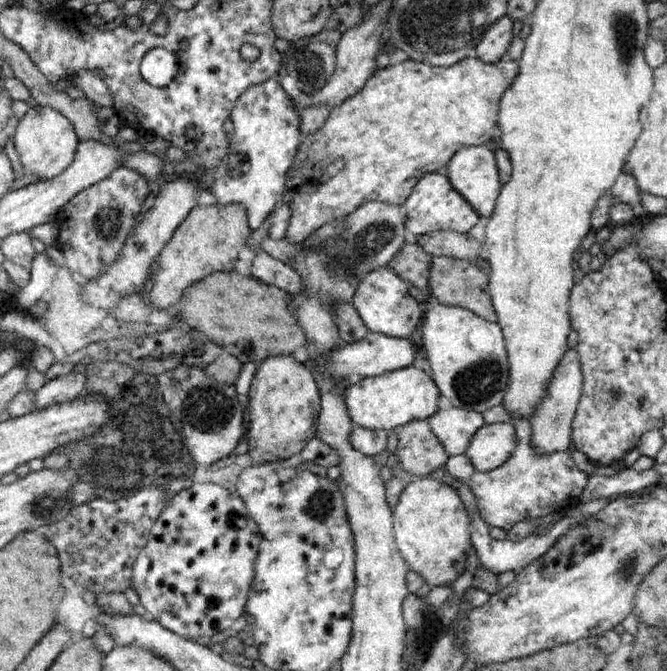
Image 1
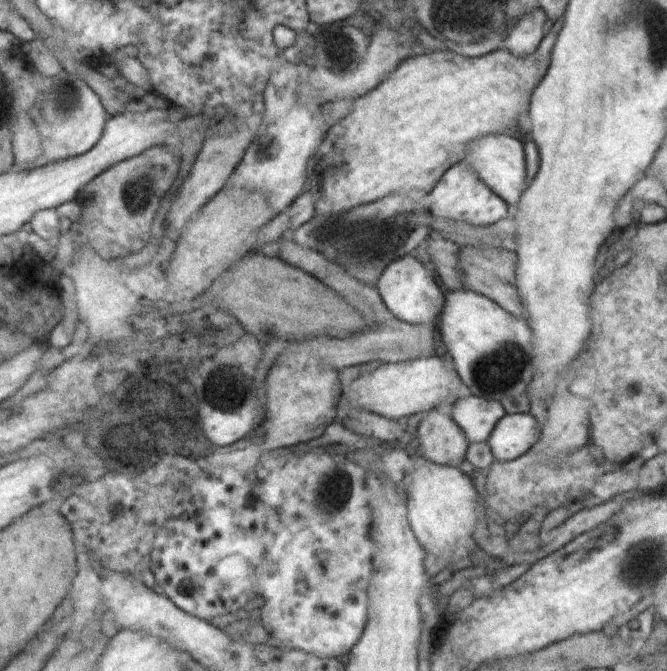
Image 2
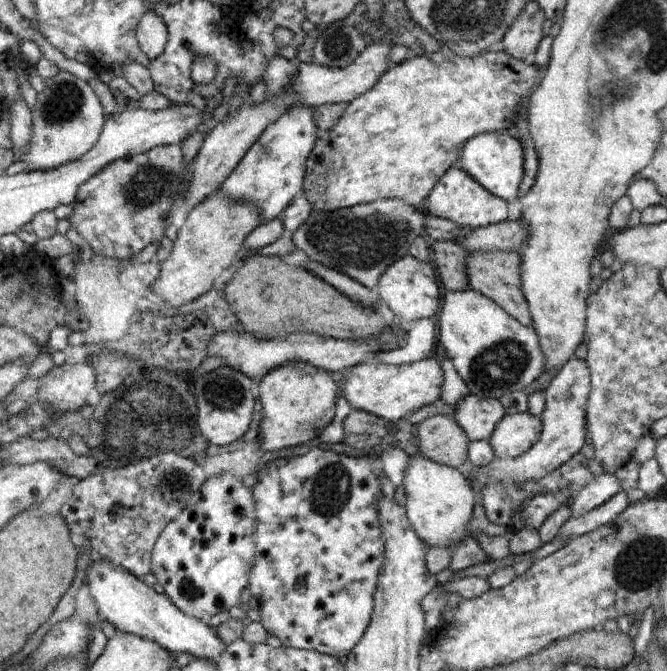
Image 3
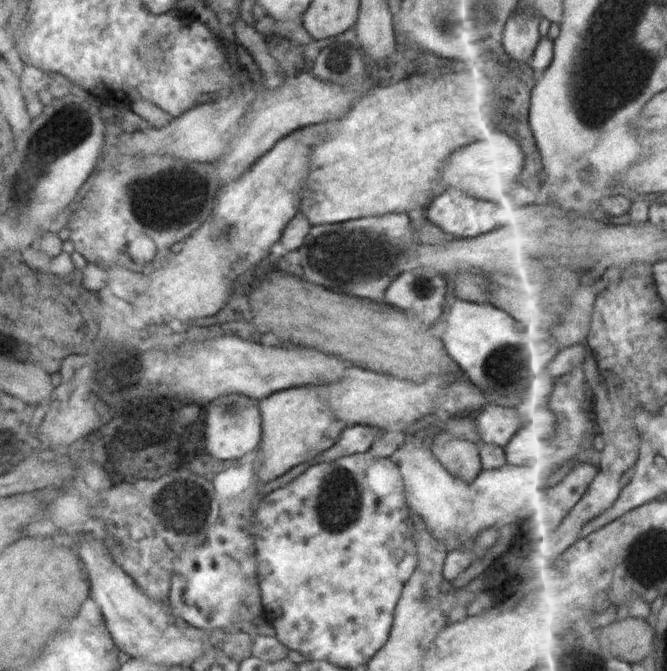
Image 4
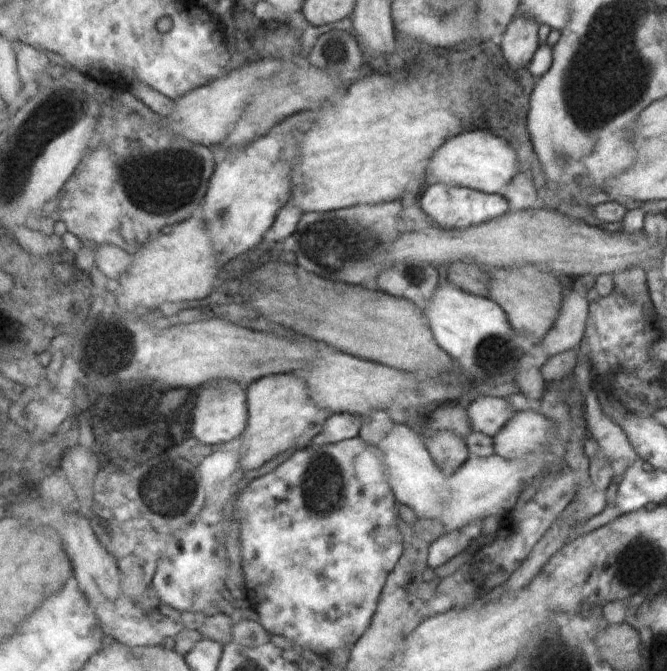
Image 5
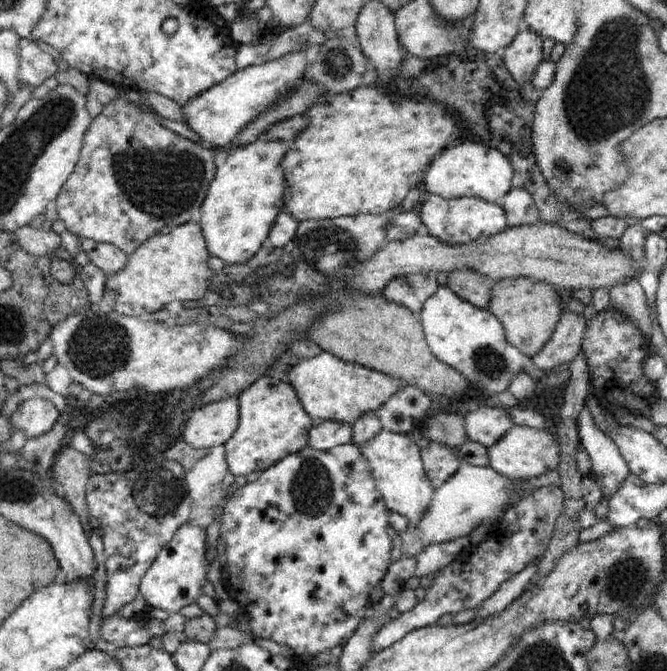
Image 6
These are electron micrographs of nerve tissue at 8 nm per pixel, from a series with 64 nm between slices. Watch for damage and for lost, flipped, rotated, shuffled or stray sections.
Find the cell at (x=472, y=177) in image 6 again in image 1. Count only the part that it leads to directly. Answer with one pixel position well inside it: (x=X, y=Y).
(x=474, y=172)

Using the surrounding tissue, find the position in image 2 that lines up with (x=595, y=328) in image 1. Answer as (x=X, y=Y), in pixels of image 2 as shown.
(x=619, y=323)

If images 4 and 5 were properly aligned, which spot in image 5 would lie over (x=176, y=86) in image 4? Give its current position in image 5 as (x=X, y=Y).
(x=173, y=68)

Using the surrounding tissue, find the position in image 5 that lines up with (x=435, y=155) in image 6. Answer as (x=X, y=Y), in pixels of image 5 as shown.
(x=433, y=146)

